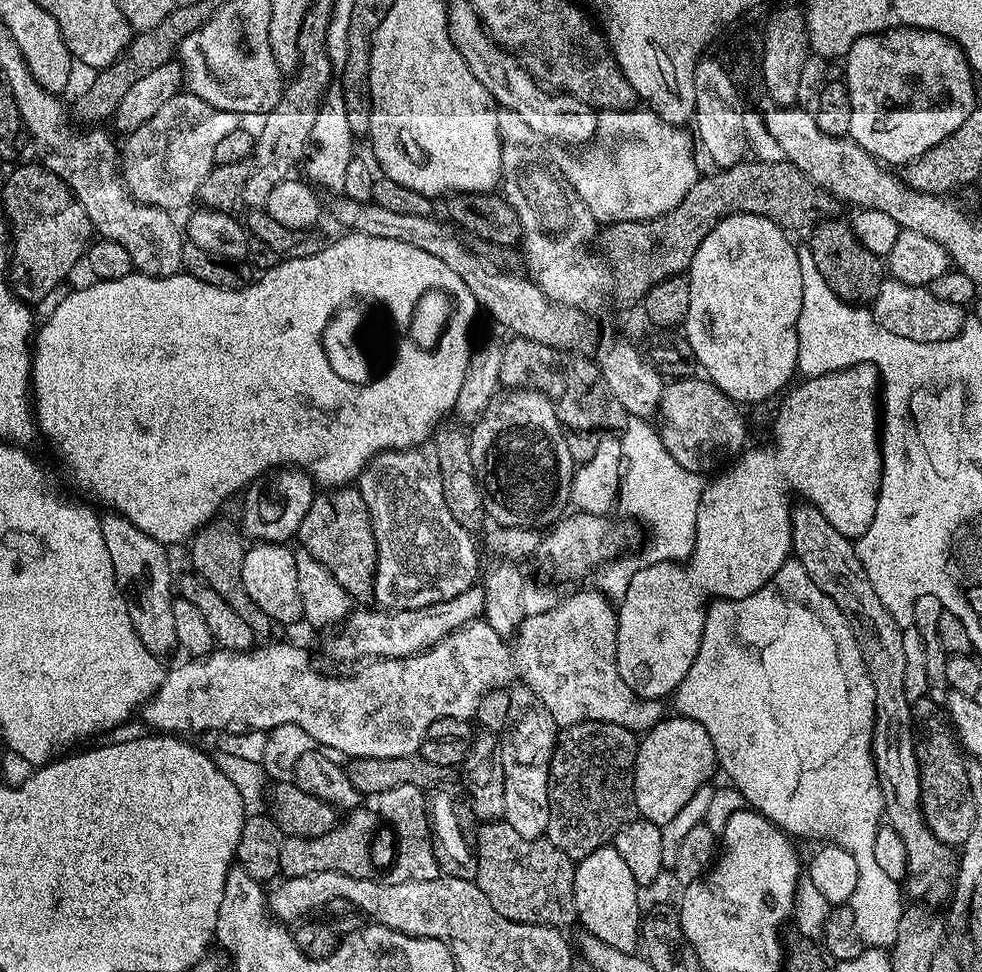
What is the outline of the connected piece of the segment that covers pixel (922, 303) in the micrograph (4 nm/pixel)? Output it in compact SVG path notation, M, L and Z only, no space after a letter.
M888 278L880 288L880 295L870 305L872 316L880 325L882 330L890 330L890 334L898 334L898 338L910 338L910 342L942 342L954 338L966 323L964 308L953 306L950 302L938 302L934 294L930 294L928 287L916 287L904 285L902 282Z

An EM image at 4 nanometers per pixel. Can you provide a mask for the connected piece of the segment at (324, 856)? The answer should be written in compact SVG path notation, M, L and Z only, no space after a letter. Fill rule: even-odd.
M361 806L353 808L347 813L348 816L336 823L330 831L322 834L318 838L298 838L297 836L285 839L282 846L282 858L280 859L280 871L285 877L301 876L302 874L314 874L322 870L334 870L342 874L350 874L350 878L358 878L359 880L373 879L372 872L372 839L376 836L376 820L378 824L378 816L371 807Z

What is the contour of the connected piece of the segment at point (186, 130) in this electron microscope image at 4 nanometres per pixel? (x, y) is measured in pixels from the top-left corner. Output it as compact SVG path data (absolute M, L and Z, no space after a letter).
M177 92L156 111L150 122L142 122L142 126L127 133L125 140L128 141L122 144L119 153L125 188L135 200L155 208L186 207L199 197L206 174L217 165L214 150L218 142L241 124L240 113L218 110L210 102L202 102L193 92Z

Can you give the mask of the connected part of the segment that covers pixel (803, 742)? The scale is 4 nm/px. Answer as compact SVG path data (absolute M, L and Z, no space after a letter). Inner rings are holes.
M788 559L780 567L778 574L774 574L774 578L770 578L770 582L766 582L766 586L762 586L754 594L737 600L713 599L709 603L704 614L702 642L698 646L694 666L690 666L684 684L688 692L679 693L680 701L677 702L675 711L698 722L706 730L706 734L710 734L719 771L728 775L727 783L740 792L747 807L761 812L771 824L777 824L783 832L787 832L789 837L818 836L820 841L834 843L842 850L854 854L854 862L858 862L858 886L854 890L850 906L854 910L858 934L862 934L862 942L867 947L891 949L895 945L898 922L904 917L906 905L900 897L901 885L894 878L890 878L890 874L886 874L886 870L878 866L878 858L874 858L874 842L885 819L884 795L880 789L878 774L872 769L868 759L869 724L872 718L871 694L874 691L874 682L870 682L870 674L862 662L856 639L848 631L848 623L838 606L834 606L831 598L813 586L810 574L796 559Z

